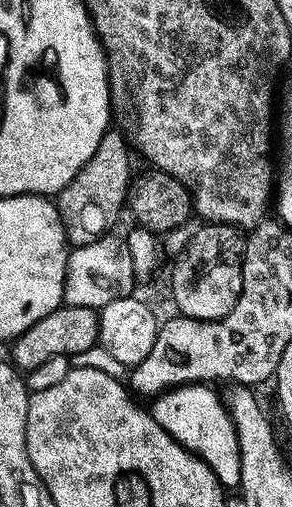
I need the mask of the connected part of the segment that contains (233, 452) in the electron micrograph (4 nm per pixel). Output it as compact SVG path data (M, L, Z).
M186 384L184 388L172 389L152 401L151 415L171 438L175 438L188 452L194 452L211 470L215 470L215 478L227 490L237 490L241 486L241 451L239 450L239 434L235 430L235 422L231 418L226 401L216 396L212 387L204 384Z

